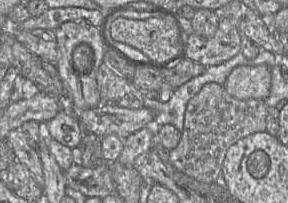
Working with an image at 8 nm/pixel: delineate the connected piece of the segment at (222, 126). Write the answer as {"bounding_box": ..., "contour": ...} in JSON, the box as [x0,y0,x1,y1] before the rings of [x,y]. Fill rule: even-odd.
{"bounding_box":[169,84,267,183],"contour":[[[205,84],[187,103],[180,141],[169,151],[172,166],[177,172],[199,182],[216,183],[228,148],[244,137],[265,132],[267,112],[264,100],[239,100],[233,98],[222,85]]]}

